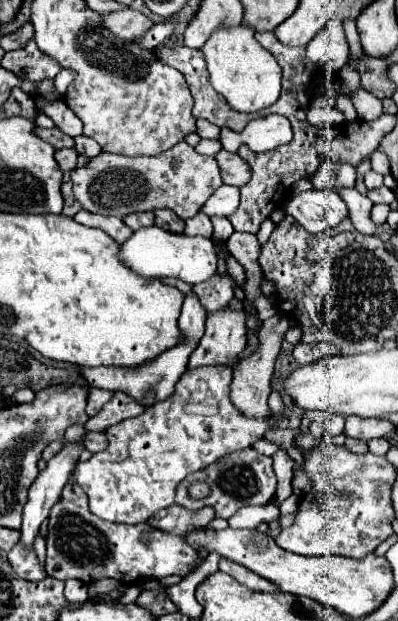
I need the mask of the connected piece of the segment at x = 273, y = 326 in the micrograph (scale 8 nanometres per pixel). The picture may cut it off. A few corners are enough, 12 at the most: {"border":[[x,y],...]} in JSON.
{"border":[[287,316],[263,322],[257,348],[233,368],[231,402],[267,416]]}

